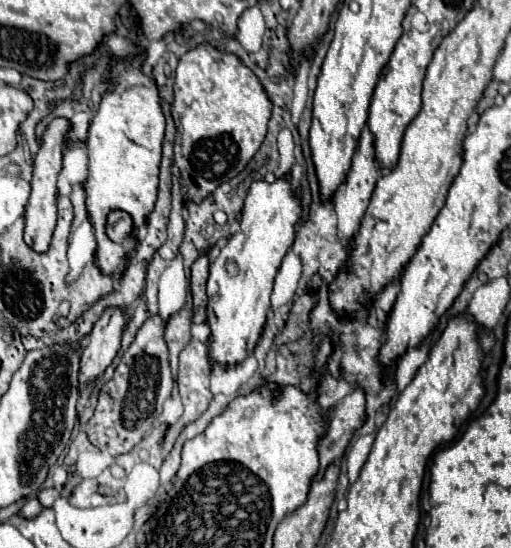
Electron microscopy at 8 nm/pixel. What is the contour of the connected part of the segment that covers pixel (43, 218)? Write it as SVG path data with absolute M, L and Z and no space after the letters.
M54 118L44 136L38 154L34 156L34 176L32 176L32 192L30 200L26 206L26 232L24 238L26 242L36 250L36 252L46 252L50 246L50 238L56 226L58 218L58 208L56 208L56 198L58 198L58 174L62 170L62 152L66 150L66 134L70 130L70 122L66 118Z

